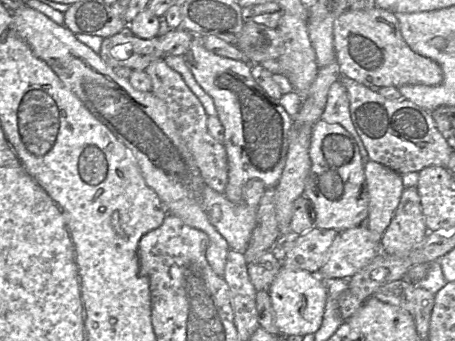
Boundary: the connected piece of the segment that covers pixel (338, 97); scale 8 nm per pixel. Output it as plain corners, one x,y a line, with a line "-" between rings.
340,79
331,85
326,106
320,119
327,123
338,123
343,126
356,141
363,162
369,161
367,150
351,120
347,90

